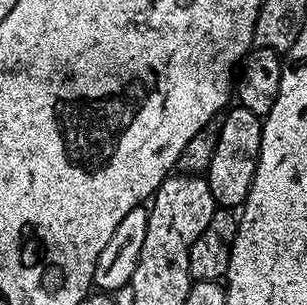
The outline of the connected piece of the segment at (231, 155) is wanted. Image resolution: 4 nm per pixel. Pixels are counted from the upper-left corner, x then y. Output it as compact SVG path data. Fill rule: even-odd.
M239 104L224 111L219 140L215 144L215 156L211 156L207 171L211 196L215 196L218 207L240 208L245 205L247 192L251 192L251 180L255 176L261 147L261 123L258 114Z

